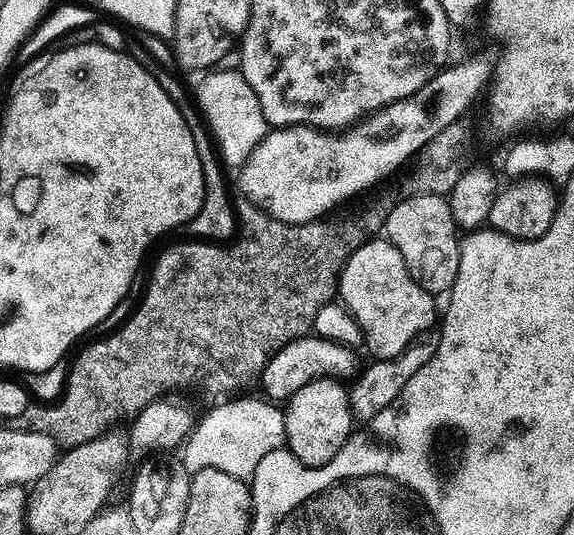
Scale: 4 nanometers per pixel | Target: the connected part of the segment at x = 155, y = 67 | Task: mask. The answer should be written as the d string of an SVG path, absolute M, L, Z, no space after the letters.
M131 46L129 53L131 57L137 60L137 64L141 64L141 68L149 71L157 80L157 84L161 84L161 88L165 88L165 92L169 92L169 100L173 100L173 104L177 104L177 112L181 112L181 116L185 116L185 124L189 124L189 132L193 132L193 145L197 147L197 160L201 160L201 172L205 180L205 192L203 193L201 208L197 212L197 216L193 216L185 227L186 233L191 233L188 235L194 236L199 240L230 239L237 230L237 210L233 205L233 198L231 202L230 192L227 191L227 182L223 179L225 170L220 165L221 159L218 149L212 139L210 130L207 128L206 122L203 121L203 115L199 113L189 90L186 90L145 47L135 46L132 48Z

